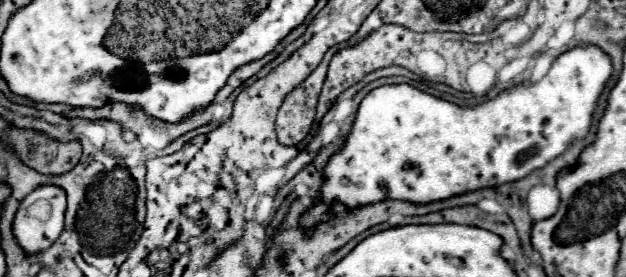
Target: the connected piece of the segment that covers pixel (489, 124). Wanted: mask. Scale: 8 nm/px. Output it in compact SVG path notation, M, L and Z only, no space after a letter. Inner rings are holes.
M588 44L560 54L542 80L512 86L478 106L458 108L456 104L426 94L410 84L374 88L360 102L344 146L328 158L328 164L324 166L324 188L320 188L320 200L316 200L308 212L300 216L300 228L310 234L318 222L326 222L332 200L340 200L340 204L348 204L348 208L376 204L388 198L408 200L412 204L430 204L458 194L522 180L530 172L560 156L572 140L582 140L588 134L592 112L596 110L598 98L610 76L610 56L602 48Z

